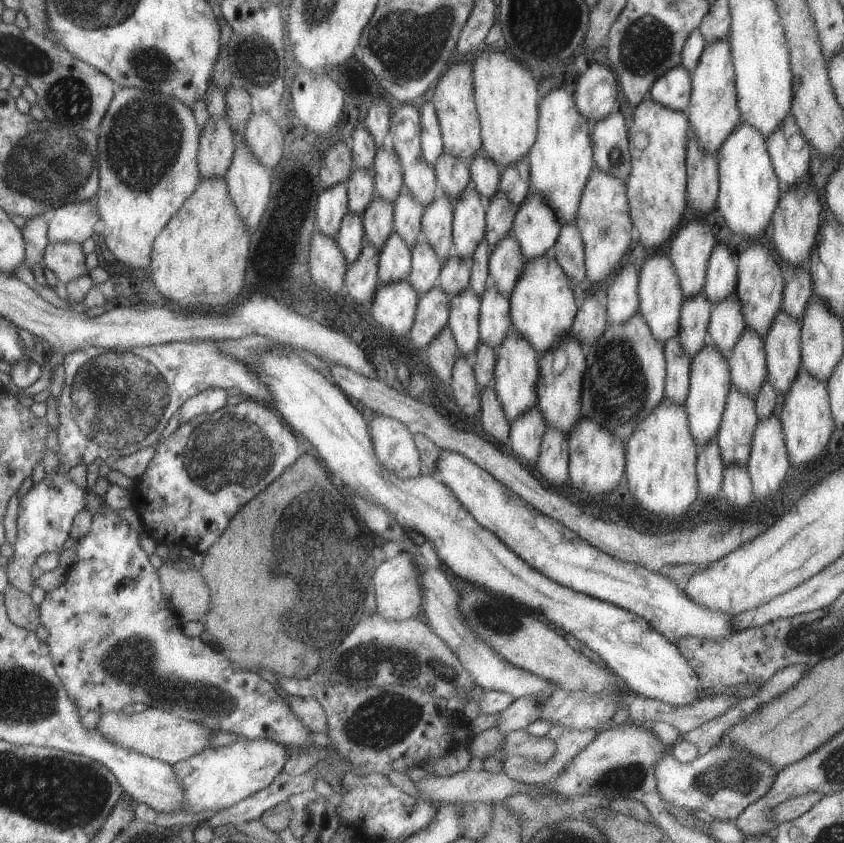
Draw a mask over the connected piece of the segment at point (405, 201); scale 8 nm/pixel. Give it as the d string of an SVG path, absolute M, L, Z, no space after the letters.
M403 189L394 200L392 209L392 230L405 242L405 246L415 246L423 212L422 204Z

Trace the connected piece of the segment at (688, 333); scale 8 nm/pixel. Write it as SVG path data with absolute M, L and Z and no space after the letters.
M703 293L695 294L695 298L684 300L679 312L679 332L677 340L683 352L693 358L710 340L707 324L711 316L711 302Z

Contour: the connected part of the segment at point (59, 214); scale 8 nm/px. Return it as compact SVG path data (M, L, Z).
M91 199L67 203L66 205L58 206L55 210L48 213L47 216L47 238L49 243L54 242L72 242L81 244L83 240L89 238L95 230L95 222L99 220L100 214L96 207L91 205Z

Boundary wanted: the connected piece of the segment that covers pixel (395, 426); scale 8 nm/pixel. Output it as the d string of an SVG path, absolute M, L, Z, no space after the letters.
M378 414L369 420L368 428L373 452L388 473L403 480L422 473L413 435L404 424Z

